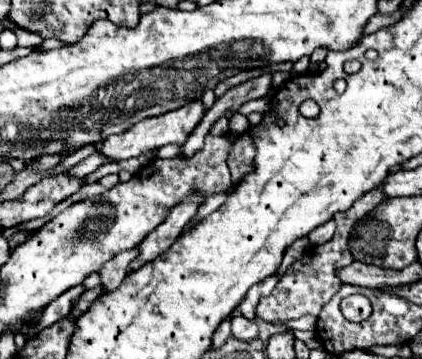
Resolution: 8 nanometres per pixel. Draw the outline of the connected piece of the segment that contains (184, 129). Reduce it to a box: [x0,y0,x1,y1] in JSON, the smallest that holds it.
[99,101,205,163]

